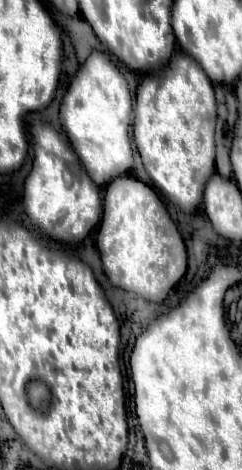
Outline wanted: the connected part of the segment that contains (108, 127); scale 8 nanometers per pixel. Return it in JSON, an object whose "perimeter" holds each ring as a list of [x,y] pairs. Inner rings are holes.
{"perimeter":[[[92,52],[74,76],[60,106],[62,128],[82,160],[88,176],[98,184],[108,184],[112,178],[132,168],[130,132],[134,122],[132,96],[128,82],[118,66],[102,52]]]}

